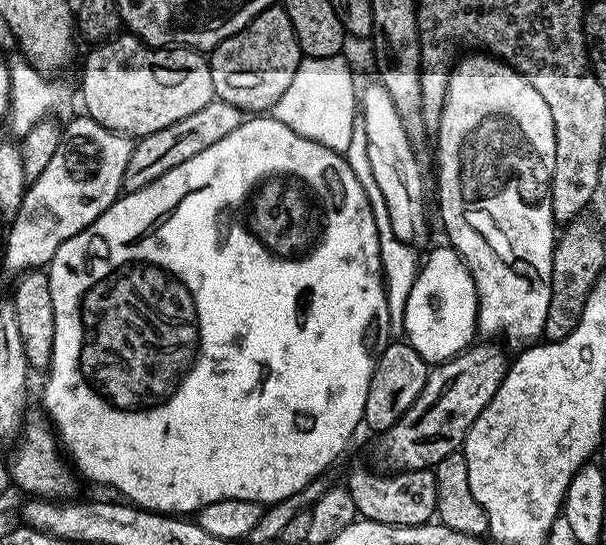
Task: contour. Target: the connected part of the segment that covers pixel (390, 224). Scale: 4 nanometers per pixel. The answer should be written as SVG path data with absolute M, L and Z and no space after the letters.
M360 124L356 125L351 131L351 143L343 156L351 167L351 171L355 171L355 179L359 179L359 183L371 203L371 211L375 215L375 227L379 231L381 272L385 279L385 294L387 295L387 307L389 308L389 328L394 334L401 335L405 332L407 295L411 295L411 287L417 278L419 256L417 257L416 251L397 234L398 226L389 214L387 199L383 199L383 190L375 180L375 171L371 167L371 159L367 155L367 131Z

